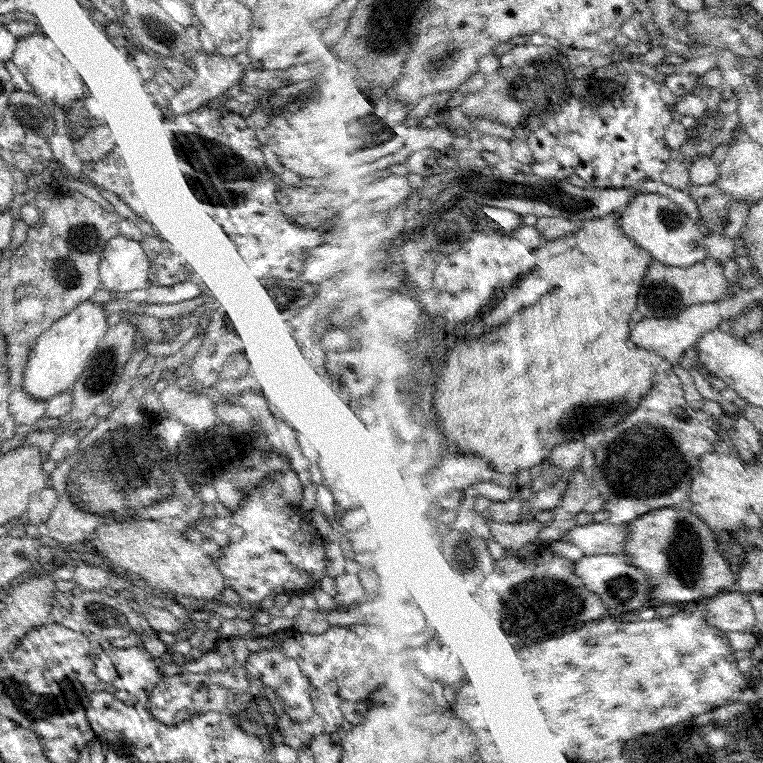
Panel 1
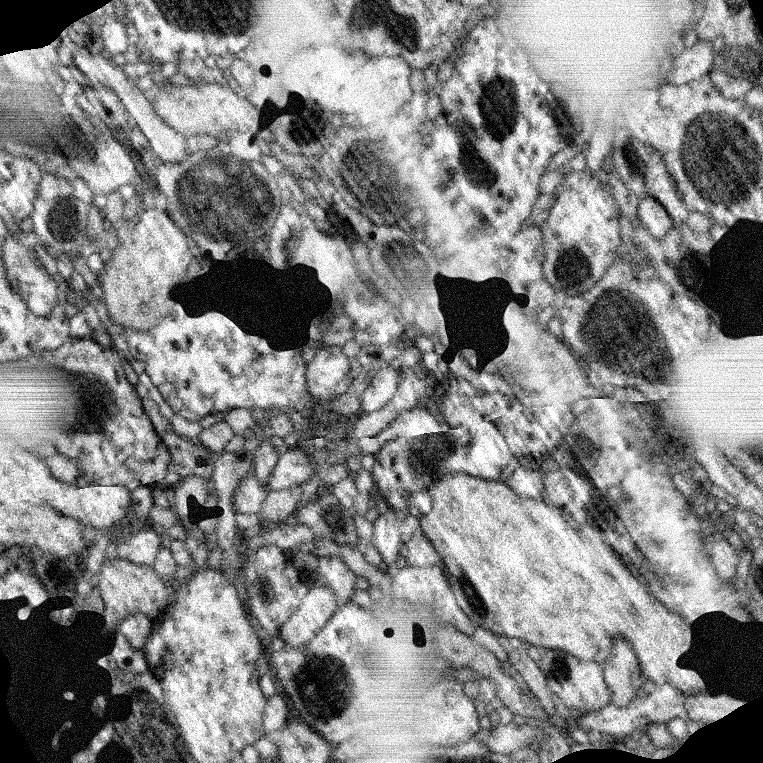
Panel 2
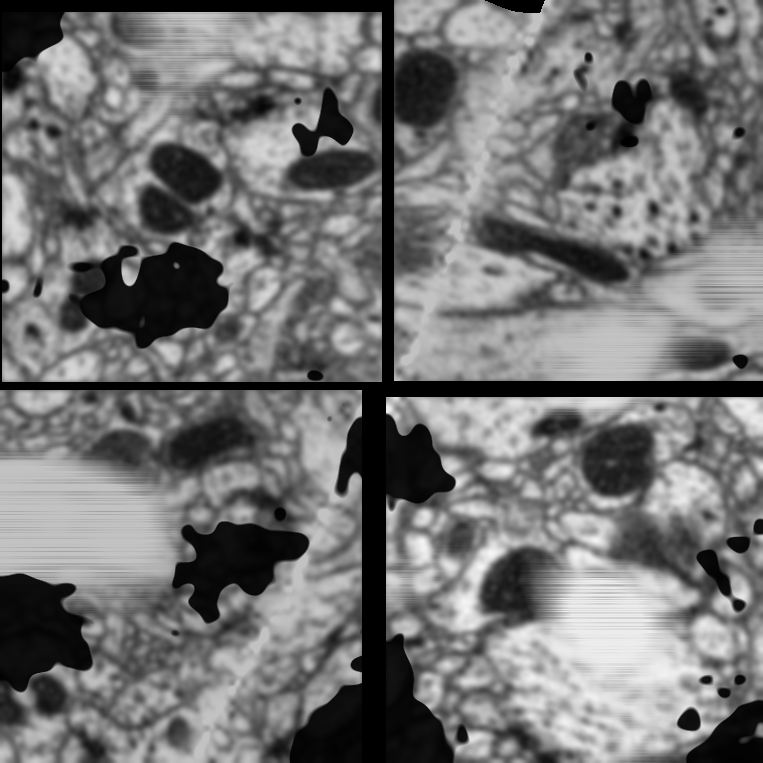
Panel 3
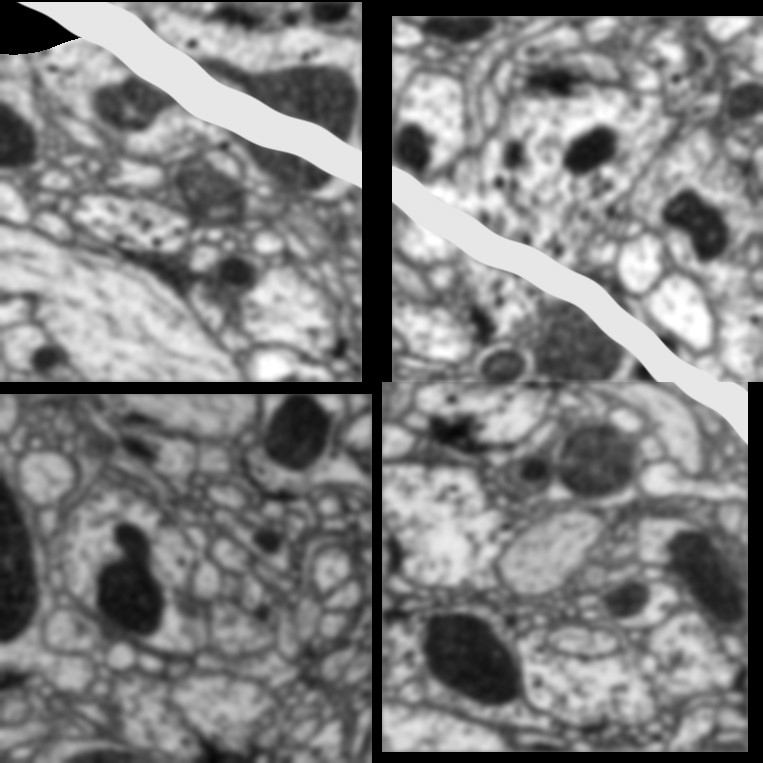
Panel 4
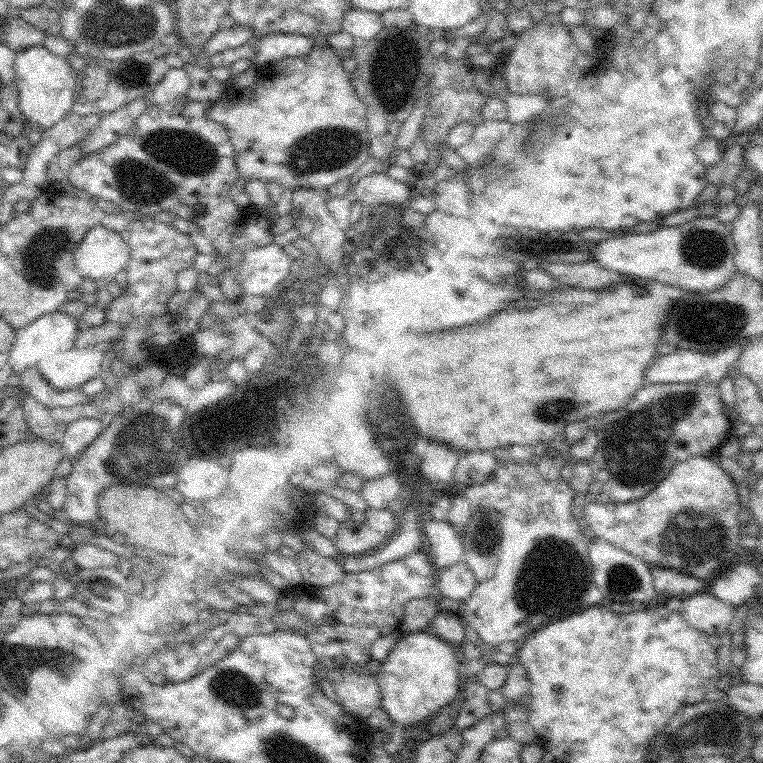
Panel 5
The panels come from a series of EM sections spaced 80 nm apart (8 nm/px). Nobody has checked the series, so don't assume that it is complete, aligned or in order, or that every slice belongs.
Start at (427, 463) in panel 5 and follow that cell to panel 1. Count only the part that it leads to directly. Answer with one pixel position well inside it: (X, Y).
(455, 471)

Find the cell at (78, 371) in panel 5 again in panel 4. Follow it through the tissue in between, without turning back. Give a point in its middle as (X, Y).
(678, 305)

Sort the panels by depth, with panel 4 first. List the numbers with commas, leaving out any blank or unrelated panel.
4, 2, 1, 3, 5

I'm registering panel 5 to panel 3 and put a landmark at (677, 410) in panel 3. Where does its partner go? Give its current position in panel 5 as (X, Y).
(698, 390)

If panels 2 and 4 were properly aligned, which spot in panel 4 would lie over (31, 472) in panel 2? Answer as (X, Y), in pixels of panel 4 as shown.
(421, 724)

